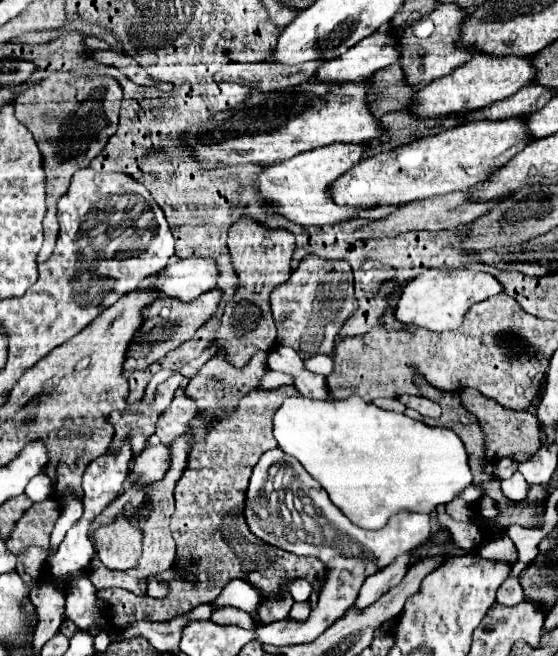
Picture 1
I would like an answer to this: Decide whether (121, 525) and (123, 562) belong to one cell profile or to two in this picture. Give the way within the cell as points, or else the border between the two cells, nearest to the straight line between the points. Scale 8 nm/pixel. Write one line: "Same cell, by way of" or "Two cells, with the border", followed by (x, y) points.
Same cell, by way of (121, 544)

